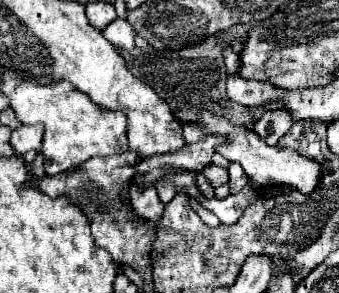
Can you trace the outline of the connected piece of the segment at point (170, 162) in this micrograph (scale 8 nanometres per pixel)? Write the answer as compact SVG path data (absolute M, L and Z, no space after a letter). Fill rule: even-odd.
M209 134L205 140L199 140L195 144L185 144L181 150L173 154L163 156L151 156L147 160L137 162L137 172L149 172L153 168L169 166L169 168L181 168L191 172L201 172L207 164L211 164L211 158L215 154L215 148L225 144L225 136L221 134Z

